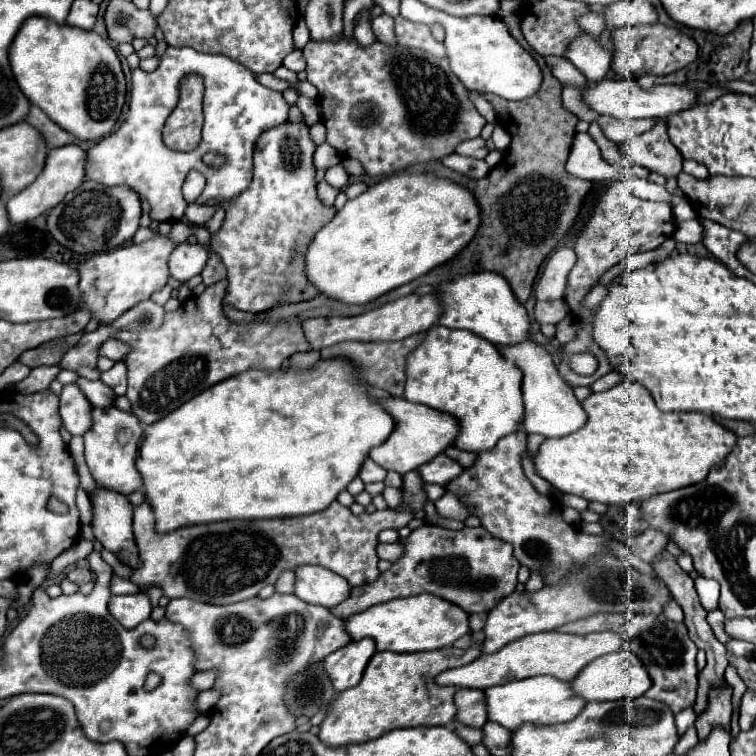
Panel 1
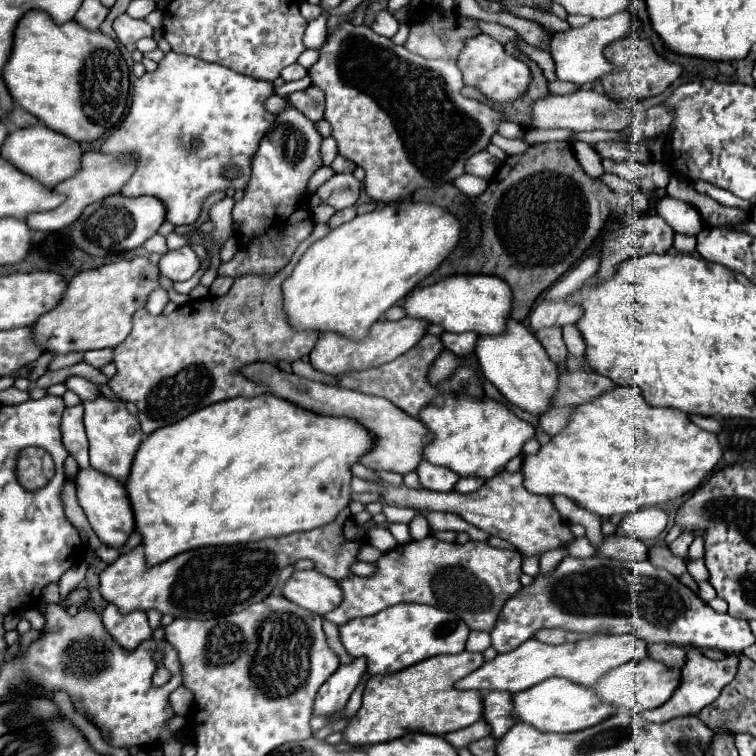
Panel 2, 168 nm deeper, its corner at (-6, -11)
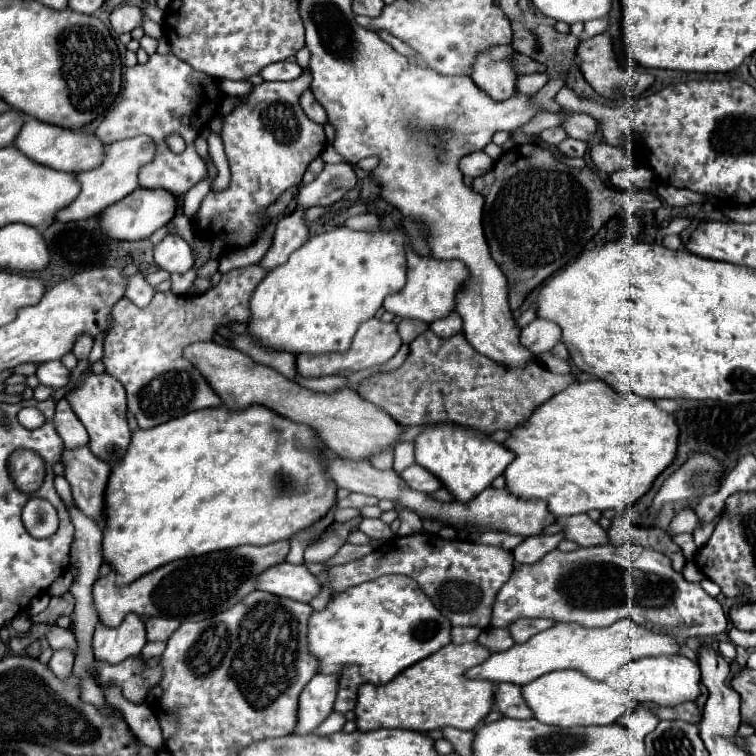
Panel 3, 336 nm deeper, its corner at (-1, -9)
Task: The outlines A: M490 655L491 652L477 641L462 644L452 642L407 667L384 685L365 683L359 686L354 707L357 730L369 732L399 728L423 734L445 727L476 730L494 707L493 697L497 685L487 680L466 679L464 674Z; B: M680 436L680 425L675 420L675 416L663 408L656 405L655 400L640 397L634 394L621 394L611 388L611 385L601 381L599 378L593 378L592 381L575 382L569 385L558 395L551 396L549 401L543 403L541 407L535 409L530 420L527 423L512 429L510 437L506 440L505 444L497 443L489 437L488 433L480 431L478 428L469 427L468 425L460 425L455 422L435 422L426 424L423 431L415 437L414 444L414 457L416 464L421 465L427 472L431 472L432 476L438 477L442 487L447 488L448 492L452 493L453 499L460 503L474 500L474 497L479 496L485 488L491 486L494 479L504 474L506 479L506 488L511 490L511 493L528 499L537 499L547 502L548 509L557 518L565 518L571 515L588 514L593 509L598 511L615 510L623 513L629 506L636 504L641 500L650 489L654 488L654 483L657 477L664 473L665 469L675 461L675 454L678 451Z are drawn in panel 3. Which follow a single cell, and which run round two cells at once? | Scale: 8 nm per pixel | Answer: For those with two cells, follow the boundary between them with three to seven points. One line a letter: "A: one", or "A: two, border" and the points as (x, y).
A: one
B: two, border (505, 443), (514, 454), (514, 458), (504, 469), (504, 473)

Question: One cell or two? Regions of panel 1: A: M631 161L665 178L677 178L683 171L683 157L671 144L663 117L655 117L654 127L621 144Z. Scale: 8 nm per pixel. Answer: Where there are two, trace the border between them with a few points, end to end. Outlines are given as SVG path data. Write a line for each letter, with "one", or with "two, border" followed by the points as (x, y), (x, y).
A: one

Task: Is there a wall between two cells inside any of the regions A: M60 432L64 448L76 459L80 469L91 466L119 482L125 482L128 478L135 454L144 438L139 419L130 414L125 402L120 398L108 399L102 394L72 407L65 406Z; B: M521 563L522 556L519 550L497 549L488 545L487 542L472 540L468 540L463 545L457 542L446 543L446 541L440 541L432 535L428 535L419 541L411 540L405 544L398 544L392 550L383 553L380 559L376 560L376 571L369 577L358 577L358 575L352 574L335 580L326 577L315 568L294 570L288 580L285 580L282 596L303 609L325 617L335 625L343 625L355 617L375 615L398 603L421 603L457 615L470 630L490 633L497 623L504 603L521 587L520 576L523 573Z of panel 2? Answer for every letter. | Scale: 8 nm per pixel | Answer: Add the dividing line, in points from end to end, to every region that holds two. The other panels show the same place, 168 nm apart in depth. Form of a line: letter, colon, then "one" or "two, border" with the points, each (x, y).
A: two, border (81, 403), (83, 406), (82, 421), (88, 442), (88, 462), (90, 465)
B: two, border (337, 580), (336, 582), (342, 597), (340, 602), (323, 616)

